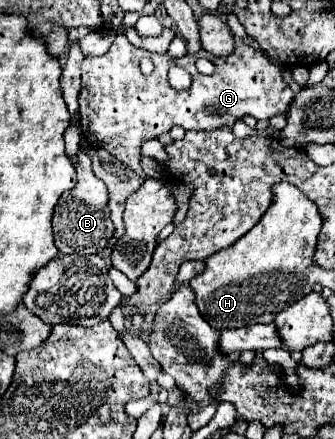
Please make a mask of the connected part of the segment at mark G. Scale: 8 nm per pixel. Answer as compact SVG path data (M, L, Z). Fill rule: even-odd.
M118 34L104 56L86 56L82 60L82 90L78 94L82 136L90 146L108 150L138 176L148 178L140 168L140 146L146 140L158 140L162 134L170 132L172 126L208 132L222 126L234 126L234 122L242 120L244 116L268 120L276 114L284 114L294 94L284 82L282 74L291 68L272 62L264 52L258 52L242 42L226 58L210 56L206 50L172 58L168 52L152 54L140 50L122 34ZM198 58L210 60L216 66L214 74L200 74L194 64ZM174 64L186 68L194 76L194 82L188 90L176 92L168 84L166 74Z

